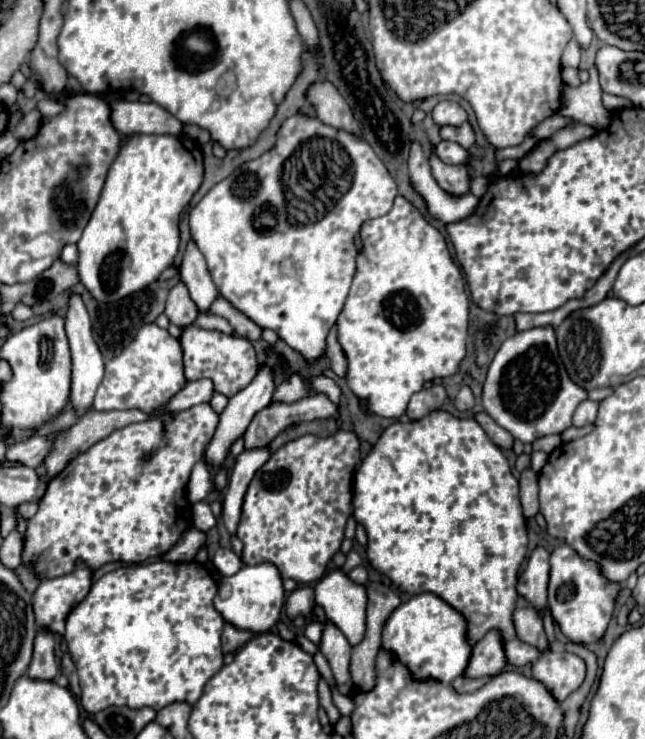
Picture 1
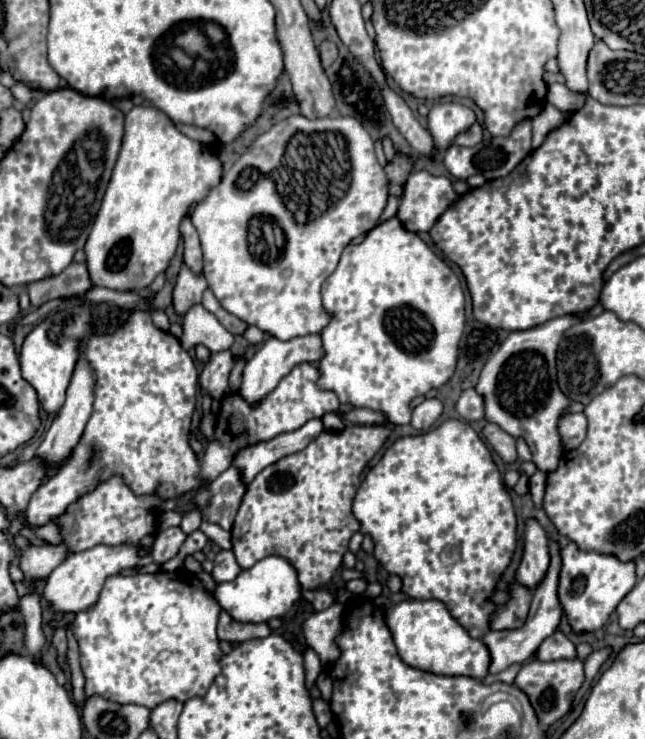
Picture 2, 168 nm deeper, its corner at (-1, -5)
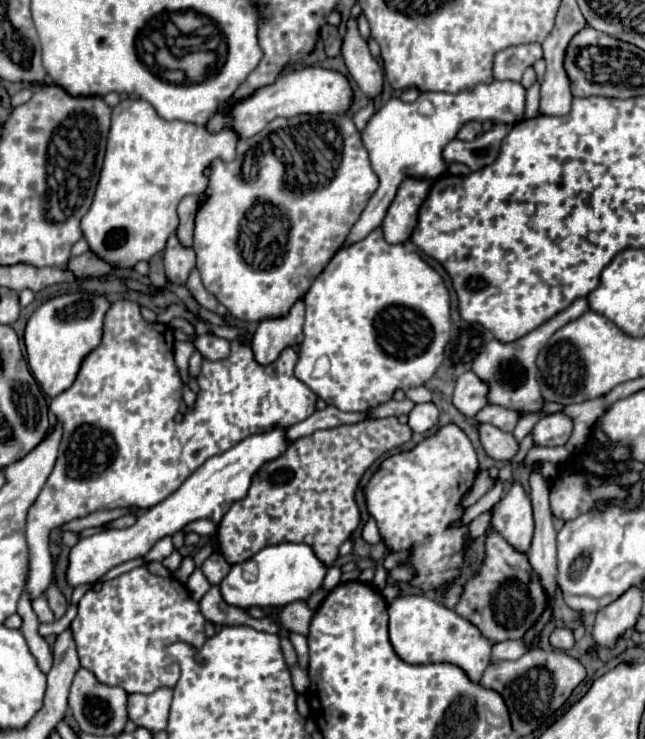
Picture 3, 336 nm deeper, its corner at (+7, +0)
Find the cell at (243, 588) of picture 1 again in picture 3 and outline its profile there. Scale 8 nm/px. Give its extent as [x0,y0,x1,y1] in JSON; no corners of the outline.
[220,543,326,609]

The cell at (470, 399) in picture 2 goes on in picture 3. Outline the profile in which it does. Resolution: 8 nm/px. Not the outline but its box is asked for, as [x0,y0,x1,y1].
[454,371,486,419]

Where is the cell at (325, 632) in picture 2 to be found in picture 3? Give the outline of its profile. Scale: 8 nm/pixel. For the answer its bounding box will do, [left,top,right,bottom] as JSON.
[280,601,314,635]

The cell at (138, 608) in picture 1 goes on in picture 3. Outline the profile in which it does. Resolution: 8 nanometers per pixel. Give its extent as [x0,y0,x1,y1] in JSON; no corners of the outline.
[70,567,206,693]

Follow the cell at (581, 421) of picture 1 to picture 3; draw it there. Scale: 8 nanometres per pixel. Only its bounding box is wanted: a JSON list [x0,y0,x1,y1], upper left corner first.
[532,413,574,447]

